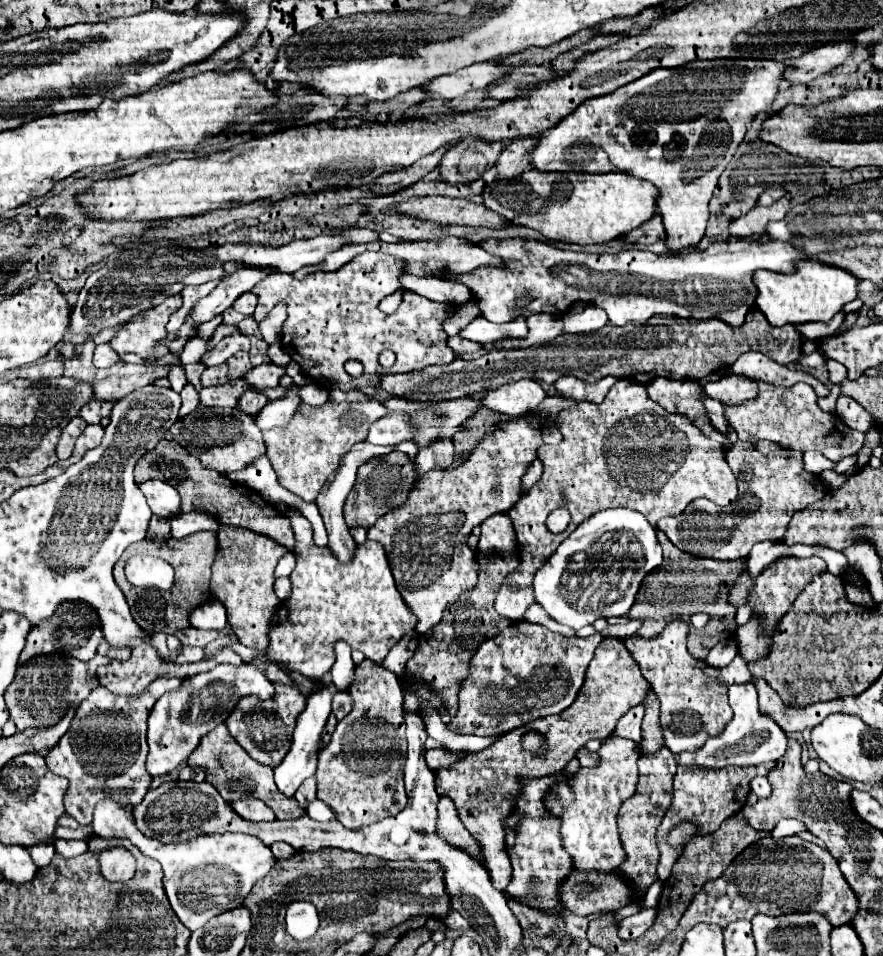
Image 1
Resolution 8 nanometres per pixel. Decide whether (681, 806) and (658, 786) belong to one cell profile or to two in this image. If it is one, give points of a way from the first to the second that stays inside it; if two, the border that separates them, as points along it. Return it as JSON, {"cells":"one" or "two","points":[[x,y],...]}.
{"cells":"two","points":[[658,879],[657,866],[660,852],[657,848],[656,833],[672,802],[673,782],[678,767]]}

